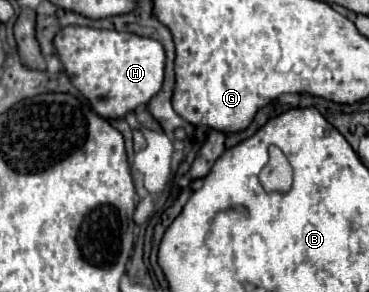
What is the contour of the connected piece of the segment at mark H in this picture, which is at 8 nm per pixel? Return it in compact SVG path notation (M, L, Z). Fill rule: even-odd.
M70 25L56 33L54 49L70 83L104 119L122 119L138 105L146 105L162 87L164 47L150 37Z

